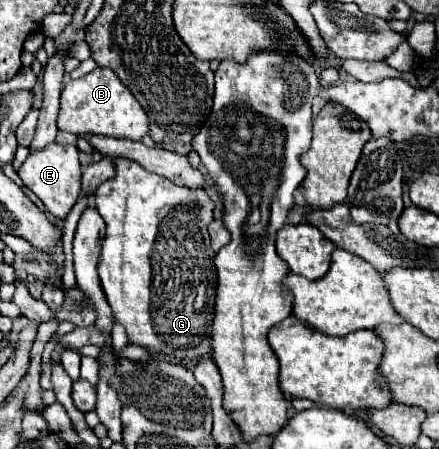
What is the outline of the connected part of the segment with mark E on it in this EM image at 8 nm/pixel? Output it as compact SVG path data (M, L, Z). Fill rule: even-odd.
M52 143L46 149L28 155L28 159L18 171L18 177L36 197L40 197L40 201L56 219L66 219L80 195L82 171L80 171L80 161L78 161L78 149L72 145Z

